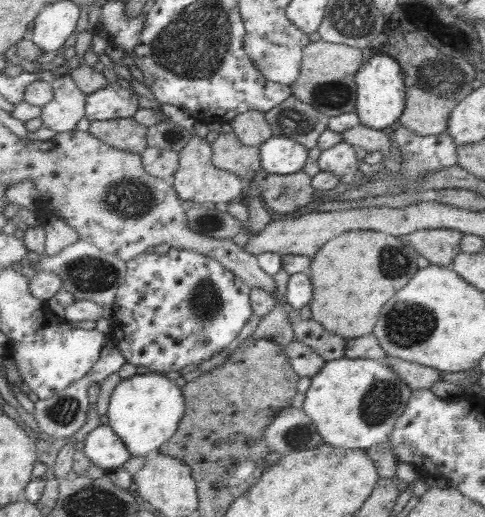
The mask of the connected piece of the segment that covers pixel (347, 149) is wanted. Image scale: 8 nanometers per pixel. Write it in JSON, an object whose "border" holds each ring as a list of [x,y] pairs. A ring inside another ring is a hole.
{"border":[[[342,141],[321,151],[319,170],[333,172],[342,184],[359,182],[364,174],[358,169],[356,150],[357,147]]]}

